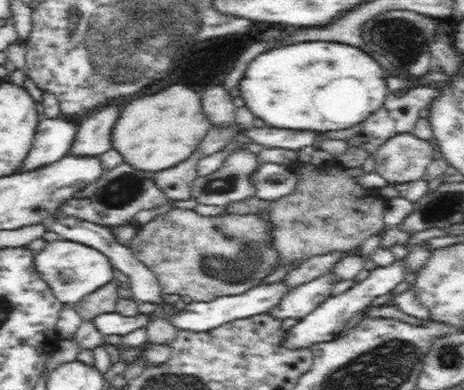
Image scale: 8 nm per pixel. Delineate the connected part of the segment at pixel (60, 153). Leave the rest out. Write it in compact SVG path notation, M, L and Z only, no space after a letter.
M64 115L40 118L33 138L32 150L20 171L52 164L72 153L72 146L82 118Z

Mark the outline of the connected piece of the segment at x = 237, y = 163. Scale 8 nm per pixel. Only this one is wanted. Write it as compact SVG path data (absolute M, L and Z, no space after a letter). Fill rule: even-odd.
M238 148L234 150L222 166L205 177L196 177L191 186L192 197L200 204L209 204L210 206L223 206L237 204L240 201L247 201L252 197L256 197L256 188L252 180L254 170L260 166L258 156L254 152L250 152L248 148Z

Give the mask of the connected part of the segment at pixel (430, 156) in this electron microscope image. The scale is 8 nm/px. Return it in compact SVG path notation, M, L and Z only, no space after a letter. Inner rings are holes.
M402 133L389 138L372 156L374 172L390 184L406 184L420 180L439 154L433 141Z

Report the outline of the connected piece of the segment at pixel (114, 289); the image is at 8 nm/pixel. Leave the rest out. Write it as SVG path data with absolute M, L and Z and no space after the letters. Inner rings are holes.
M114 280L105 284L104 288L96 290L92 295L84 296L73 307L83 320L92 321L93 318L115 310L116 302L119 300L119 283Z

